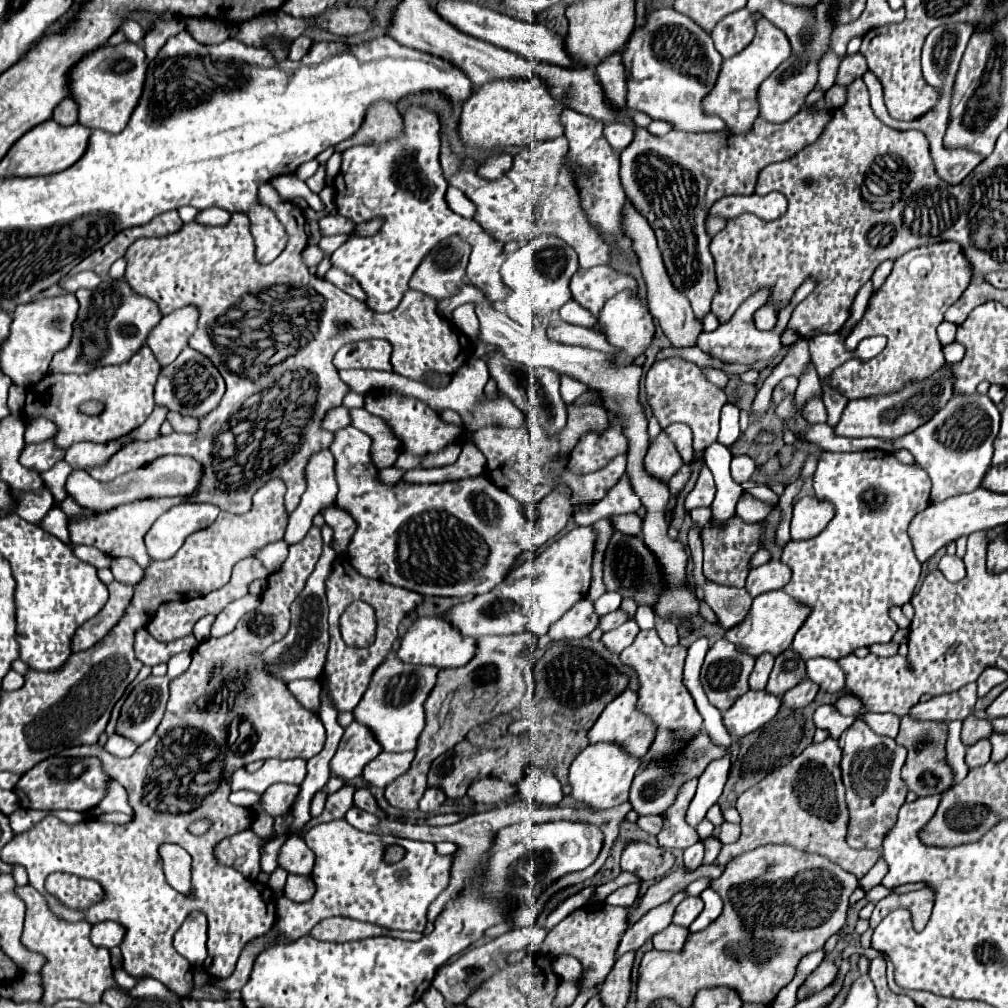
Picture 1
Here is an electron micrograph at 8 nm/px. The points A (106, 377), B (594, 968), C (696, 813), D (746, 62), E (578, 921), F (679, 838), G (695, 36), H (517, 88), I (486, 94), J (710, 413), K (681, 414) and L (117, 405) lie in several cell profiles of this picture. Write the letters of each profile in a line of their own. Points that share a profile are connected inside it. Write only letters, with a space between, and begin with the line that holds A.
A L
B E
C
D
F
G
H I
J K

